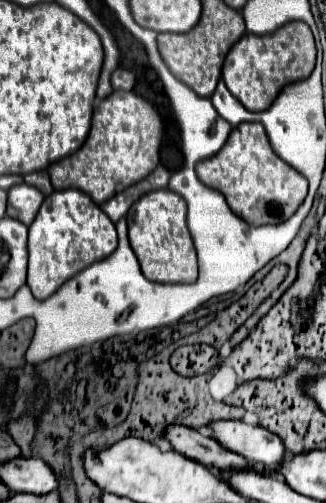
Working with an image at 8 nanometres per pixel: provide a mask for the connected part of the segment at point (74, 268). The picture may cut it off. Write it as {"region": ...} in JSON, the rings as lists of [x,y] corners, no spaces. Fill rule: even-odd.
{"region":[[[54,190],[44,198],[28,234],[28,286],[34,298],[52,296],[74,274],[112,254],[118,246],[114,222],[80,190]]]}

